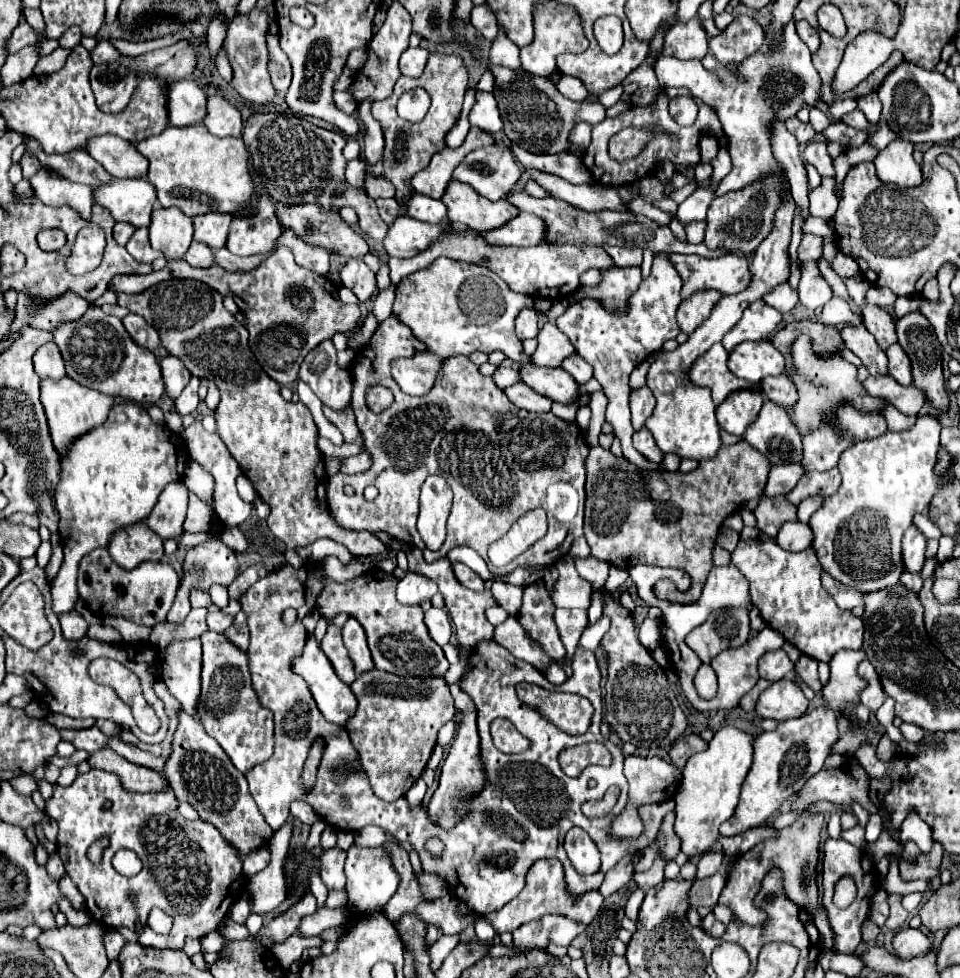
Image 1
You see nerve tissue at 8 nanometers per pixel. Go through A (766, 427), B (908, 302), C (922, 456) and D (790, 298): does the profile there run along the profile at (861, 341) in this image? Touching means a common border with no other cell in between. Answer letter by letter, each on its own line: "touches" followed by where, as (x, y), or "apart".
A: apart
B: apart
C: apart
D: apart

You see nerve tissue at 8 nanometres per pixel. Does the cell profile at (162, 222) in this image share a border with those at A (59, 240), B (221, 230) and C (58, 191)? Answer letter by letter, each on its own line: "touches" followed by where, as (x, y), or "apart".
A: apart
B: touches (193, 227)
C: apart

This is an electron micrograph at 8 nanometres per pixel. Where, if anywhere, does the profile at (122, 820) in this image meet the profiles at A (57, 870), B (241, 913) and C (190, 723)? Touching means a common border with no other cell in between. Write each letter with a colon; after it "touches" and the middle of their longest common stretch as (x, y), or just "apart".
A: touches (62, 861)
B: touches (231, 905)
C: touches (223, 837)

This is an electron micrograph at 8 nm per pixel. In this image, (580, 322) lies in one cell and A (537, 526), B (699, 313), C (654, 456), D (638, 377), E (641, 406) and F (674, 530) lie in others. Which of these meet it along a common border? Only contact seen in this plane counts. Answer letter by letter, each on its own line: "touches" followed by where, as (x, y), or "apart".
A: apart
B: touches (676, 316)
C: touches (641, 453)
D: touches (637, 366)
E: touches (630, 411)
F: touches (639, 466)

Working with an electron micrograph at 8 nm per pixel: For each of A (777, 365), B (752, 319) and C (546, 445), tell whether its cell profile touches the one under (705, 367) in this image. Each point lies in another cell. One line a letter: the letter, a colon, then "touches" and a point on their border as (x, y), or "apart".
A: touches (737, 375)
B: touches (724, 347)
C: apart

